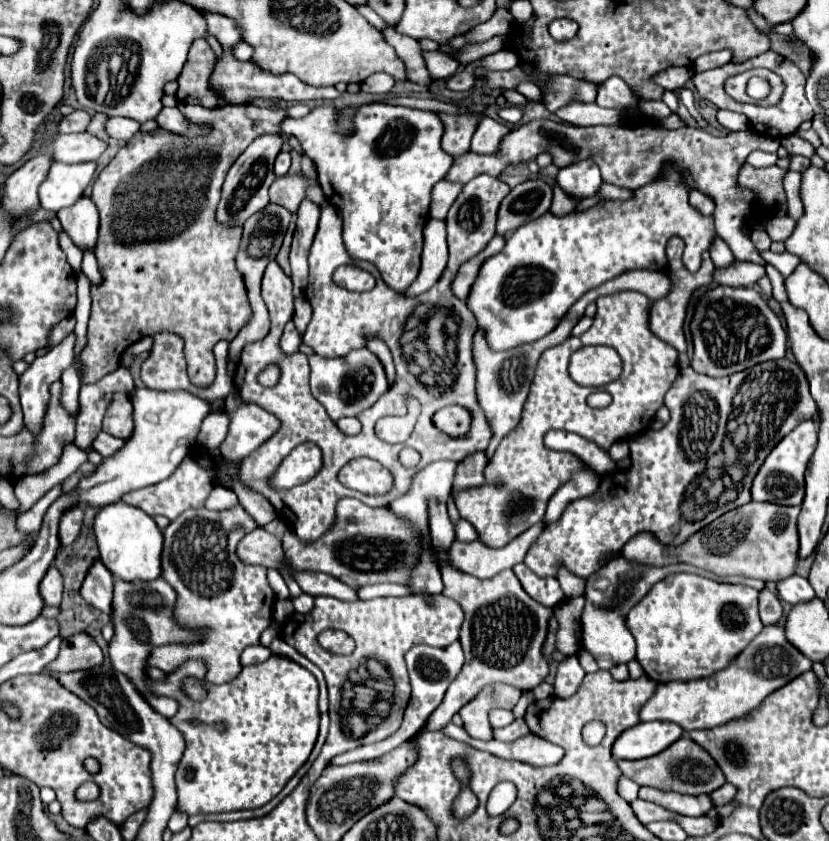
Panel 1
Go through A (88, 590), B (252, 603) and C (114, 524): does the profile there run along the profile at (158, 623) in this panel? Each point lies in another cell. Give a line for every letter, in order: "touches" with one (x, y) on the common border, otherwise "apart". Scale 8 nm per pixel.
A: touches (111, 598)
B: touches (175, 623)
C: touches (137, 580)

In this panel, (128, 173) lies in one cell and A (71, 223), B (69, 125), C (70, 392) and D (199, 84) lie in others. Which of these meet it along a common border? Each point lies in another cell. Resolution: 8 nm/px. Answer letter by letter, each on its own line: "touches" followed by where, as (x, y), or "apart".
A: touches (99, 220)
B: apart
C: touches (77, 374)
D: touches (199, 105)

